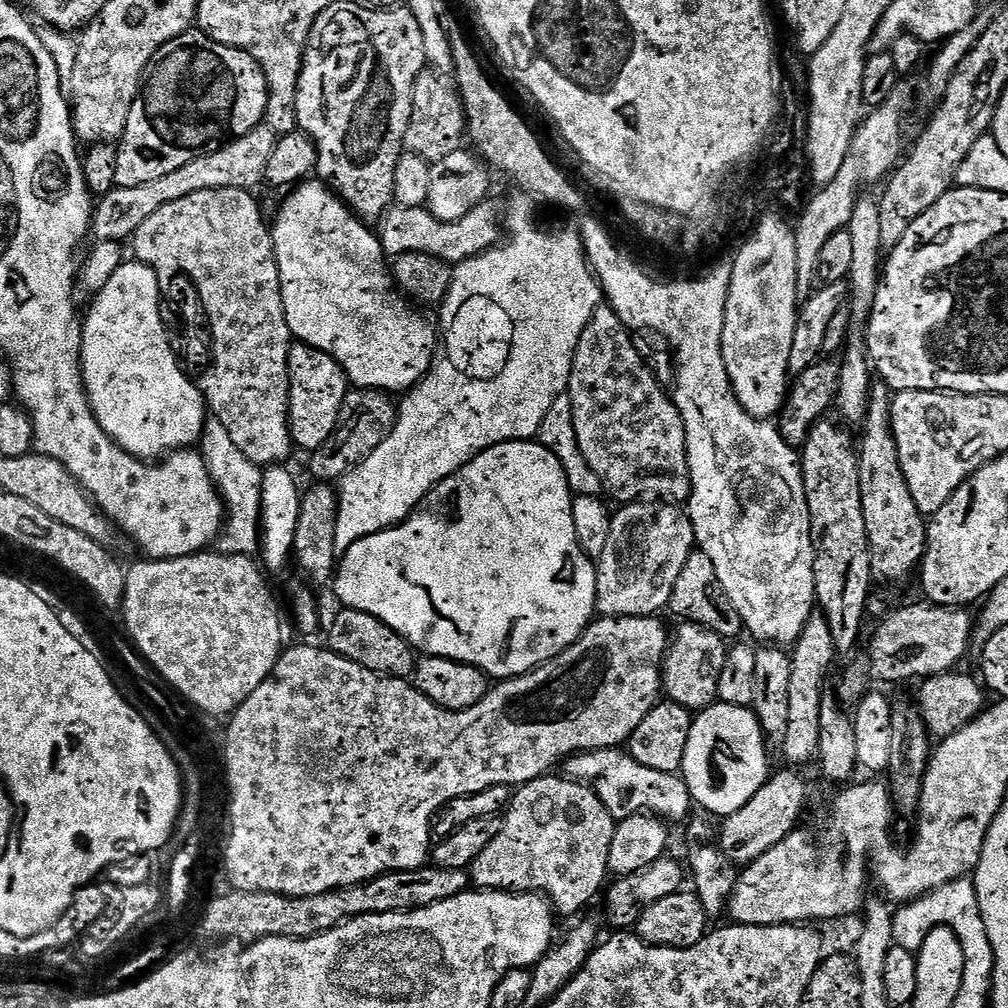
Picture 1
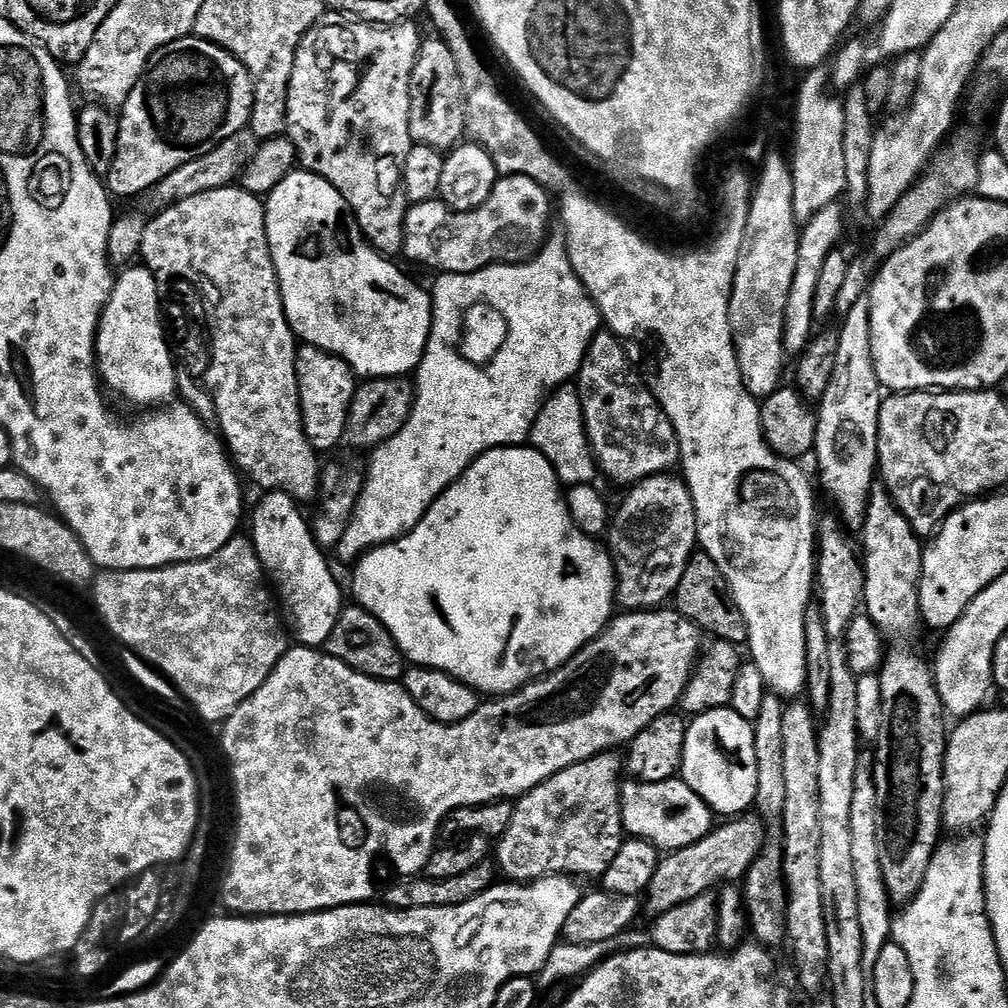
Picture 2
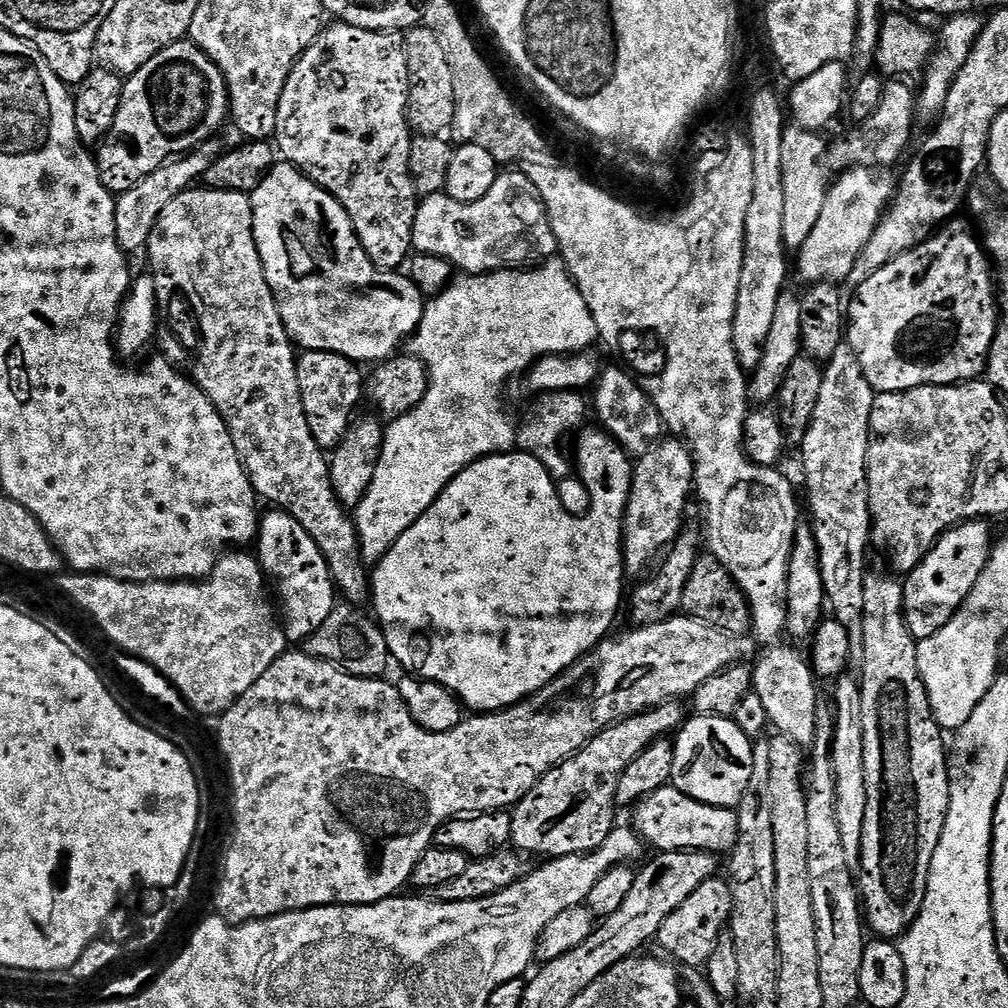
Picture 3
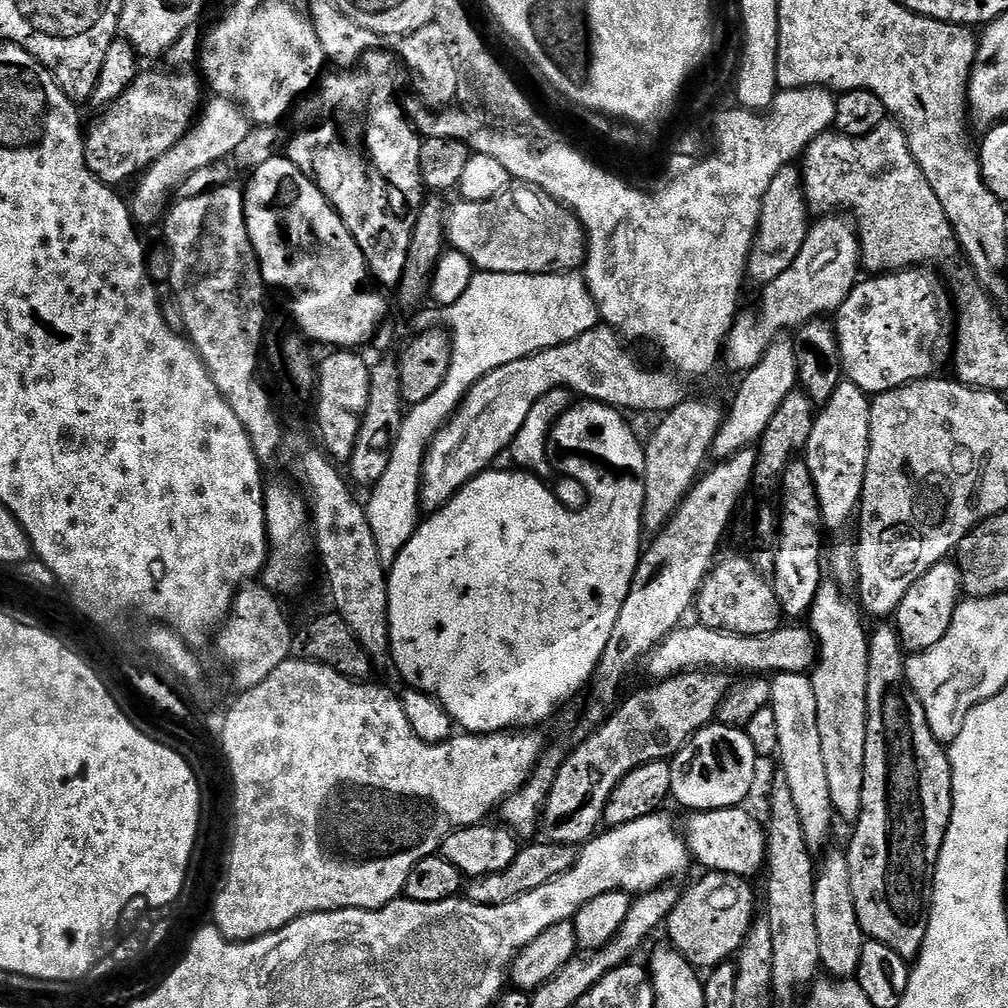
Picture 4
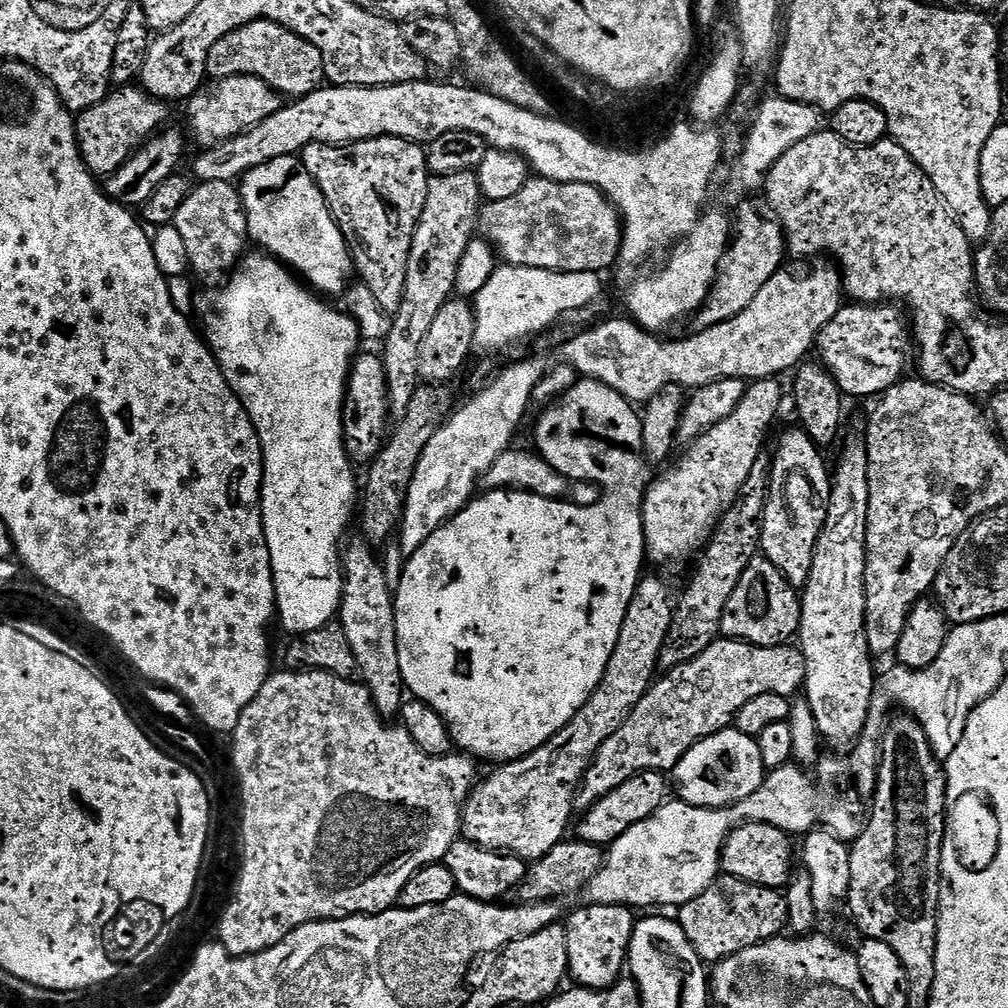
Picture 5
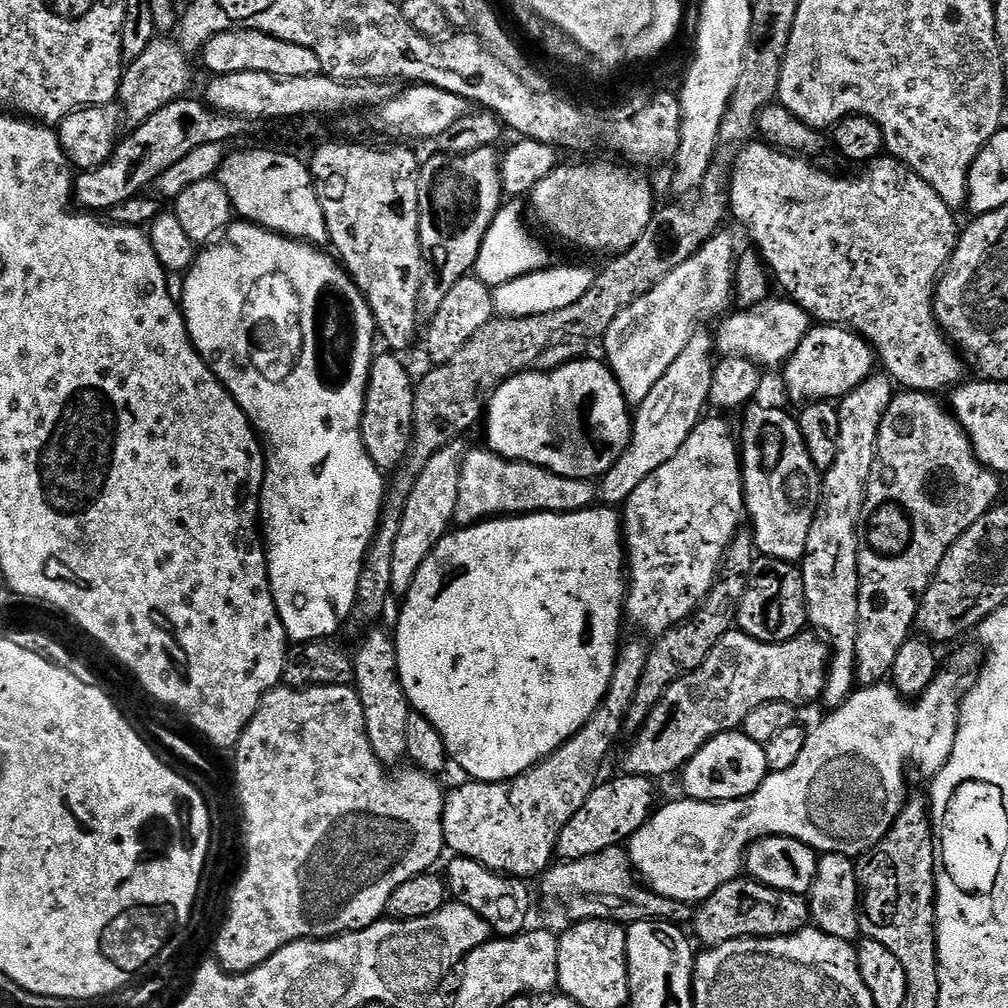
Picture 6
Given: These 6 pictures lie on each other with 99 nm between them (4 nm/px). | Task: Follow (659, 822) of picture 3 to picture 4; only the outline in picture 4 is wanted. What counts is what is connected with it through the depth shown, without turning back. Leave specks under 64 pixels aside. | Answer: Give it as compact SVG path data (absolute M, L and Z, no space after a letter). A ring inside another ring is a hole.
M737 806L734 808L719 808L709 812L692 812L689 820L682 824L682 835L688 841L690 856L696 860L708 872L725 872L731 876L752 878L752 875L764 868L768 859L768 833L765 825L760 824L747 812L747 807Z

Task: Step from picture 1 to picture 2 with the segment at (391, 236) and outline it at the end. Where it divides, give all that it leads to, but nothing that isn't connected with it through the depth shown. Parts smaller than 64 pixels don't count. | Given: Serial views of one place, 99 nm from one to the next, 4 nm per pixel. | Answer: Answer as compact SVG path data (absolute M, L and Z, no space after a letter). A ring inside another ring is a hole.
M500 176L496 181L490 198L482 206L469 212L453 212L443 200L427 200L421 204L412 204L408 217L404 220L404 250L403 255L425 264L428 268L440 268L441 273L477 272L489 268L491 264L516 264L516 256L532 259L540 249L536 246L536 236L532 240L524 240L520 236L520 188L524 188L524 180L512 180L509 176Z

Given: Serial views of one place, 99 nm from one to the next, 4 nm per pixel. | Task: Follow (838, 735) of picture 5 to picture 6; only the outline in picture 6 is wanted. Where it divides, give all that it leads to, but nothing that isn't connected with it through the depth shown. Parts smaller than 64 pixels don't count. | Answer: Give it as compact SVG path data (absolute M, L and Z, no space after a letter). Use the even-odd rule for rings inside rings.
M873 374L868 379L863 380L849 396L843 397L839 401L838 407L840 410L840 421L842 422L842 434L838 434L838 458L834 458L834 466L830 466L822 476L822 495L820 497L819 508L816 511L816 518L812 521L810 526L810 538L806 542L806 554L802 561L802 571L804 573L804 597L808 606L808 624L821 637L826 638L830 645L830 659L828 661L828 681L824 687L824 695L822 697L823 703L828 703L829 709L842 706L842 702L846 702L848 697L852 695L854 689L857 687L858 681L856 679L856 643L858 642L858 590L860 589L860 575L858 574L858 558L860 557L860 515L864 509L864 496L868 493L868 479L872 473L872 467L876 465L876 443L878 442L878 430L882 418L886 414L886 410L890 406L894 395L894 381L891 376L887 374Z

